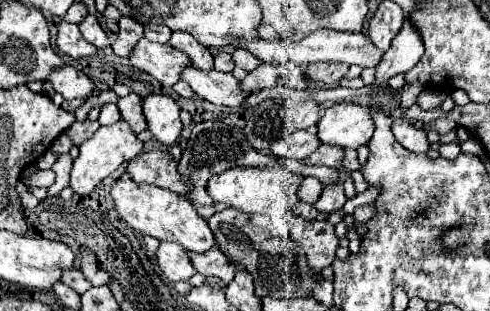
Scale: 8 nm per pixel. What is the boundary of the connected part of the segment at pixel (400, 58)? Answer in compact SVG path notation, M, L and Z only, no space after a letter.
M405 17L401 33L391 43L391 49L383 55L383 59L377 65L377 85L385 85L389 77L397 73L407 73L417 65L423 53L423 41L417 29L413 29L413 23L409 17Z

